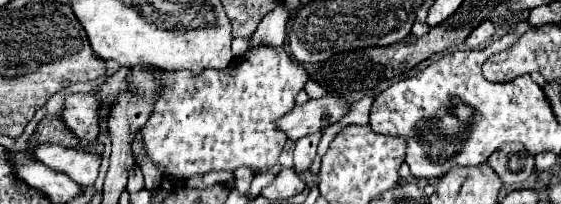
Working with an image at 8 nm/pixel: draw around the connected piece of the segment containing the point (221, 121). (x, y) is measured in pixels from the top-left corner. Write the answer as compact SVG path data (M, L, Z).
M251 47L247 55L237 57L227 69L205 69L199 75L189 71L163 73L163 81L153 113L143 125L143 149L153 161L161 175L173 179L189 179L195 175L205 175L213 171L235 171L237 167L249 167L253 173L263 173L273 169L283 145L289 137L277 129L277 121L295 107L295 95L309 81L305 67L289 59L287 51L273 47Z

